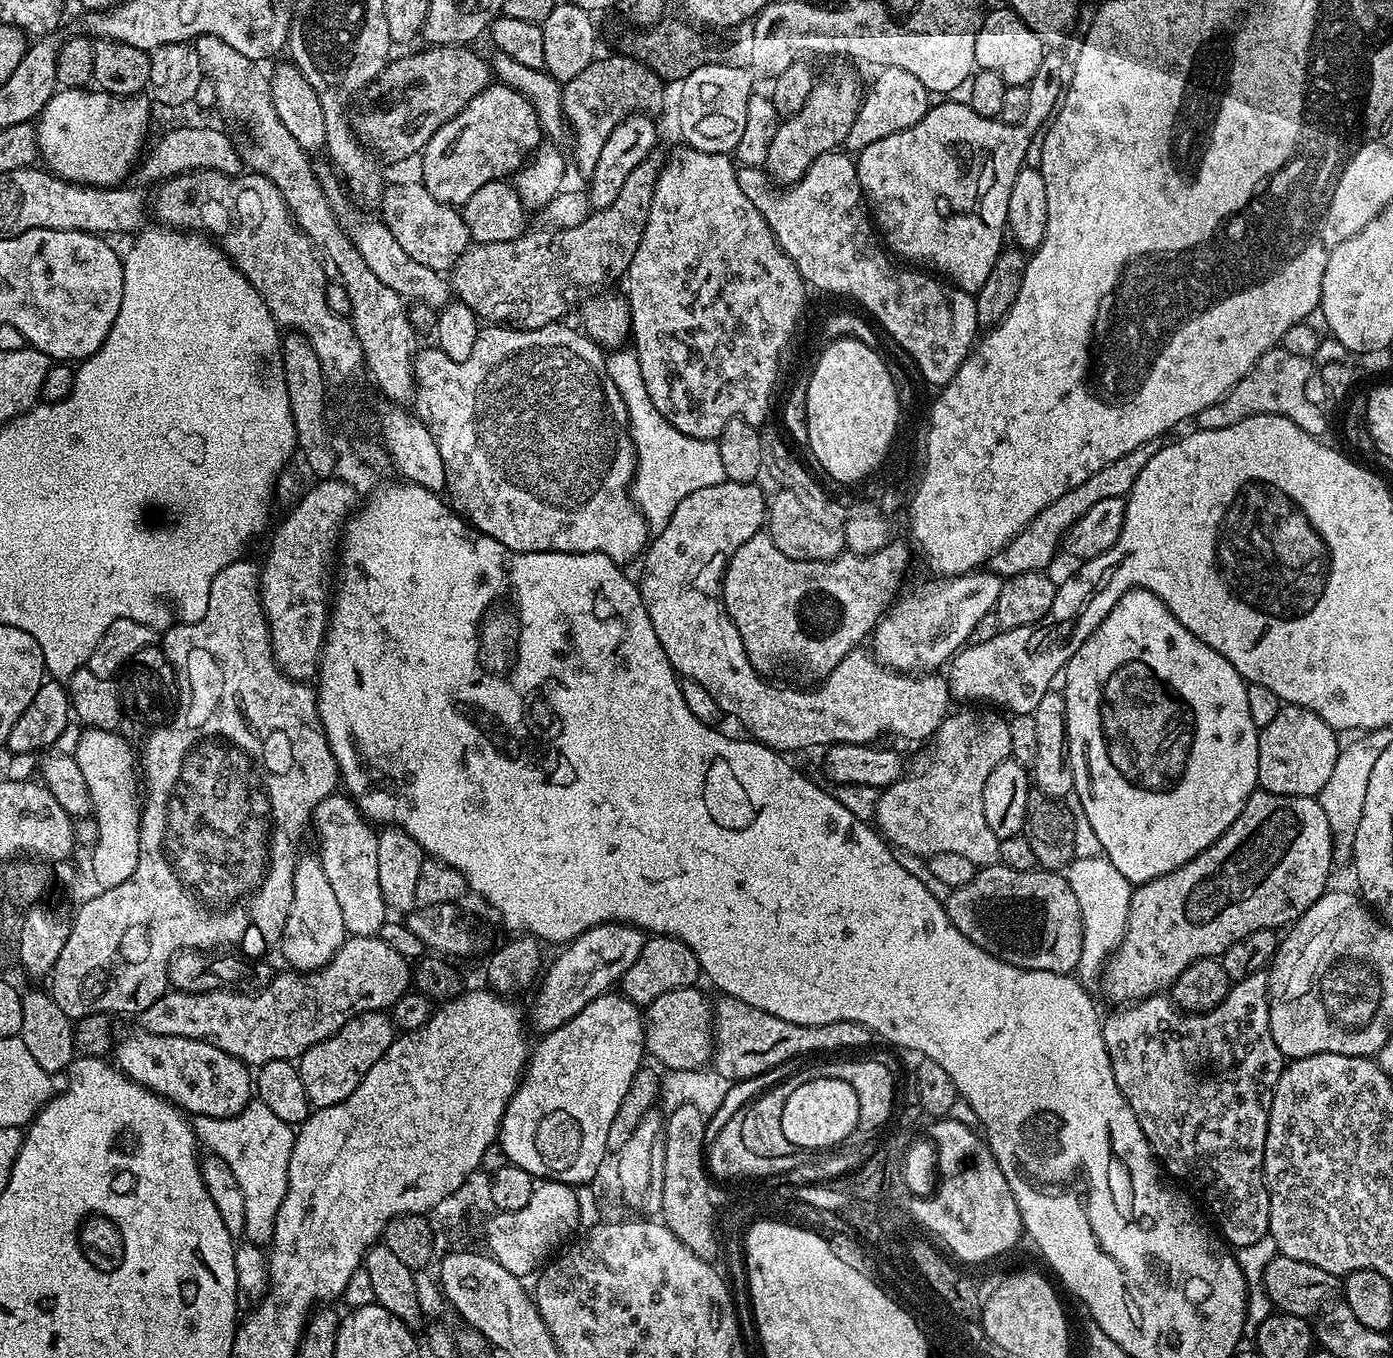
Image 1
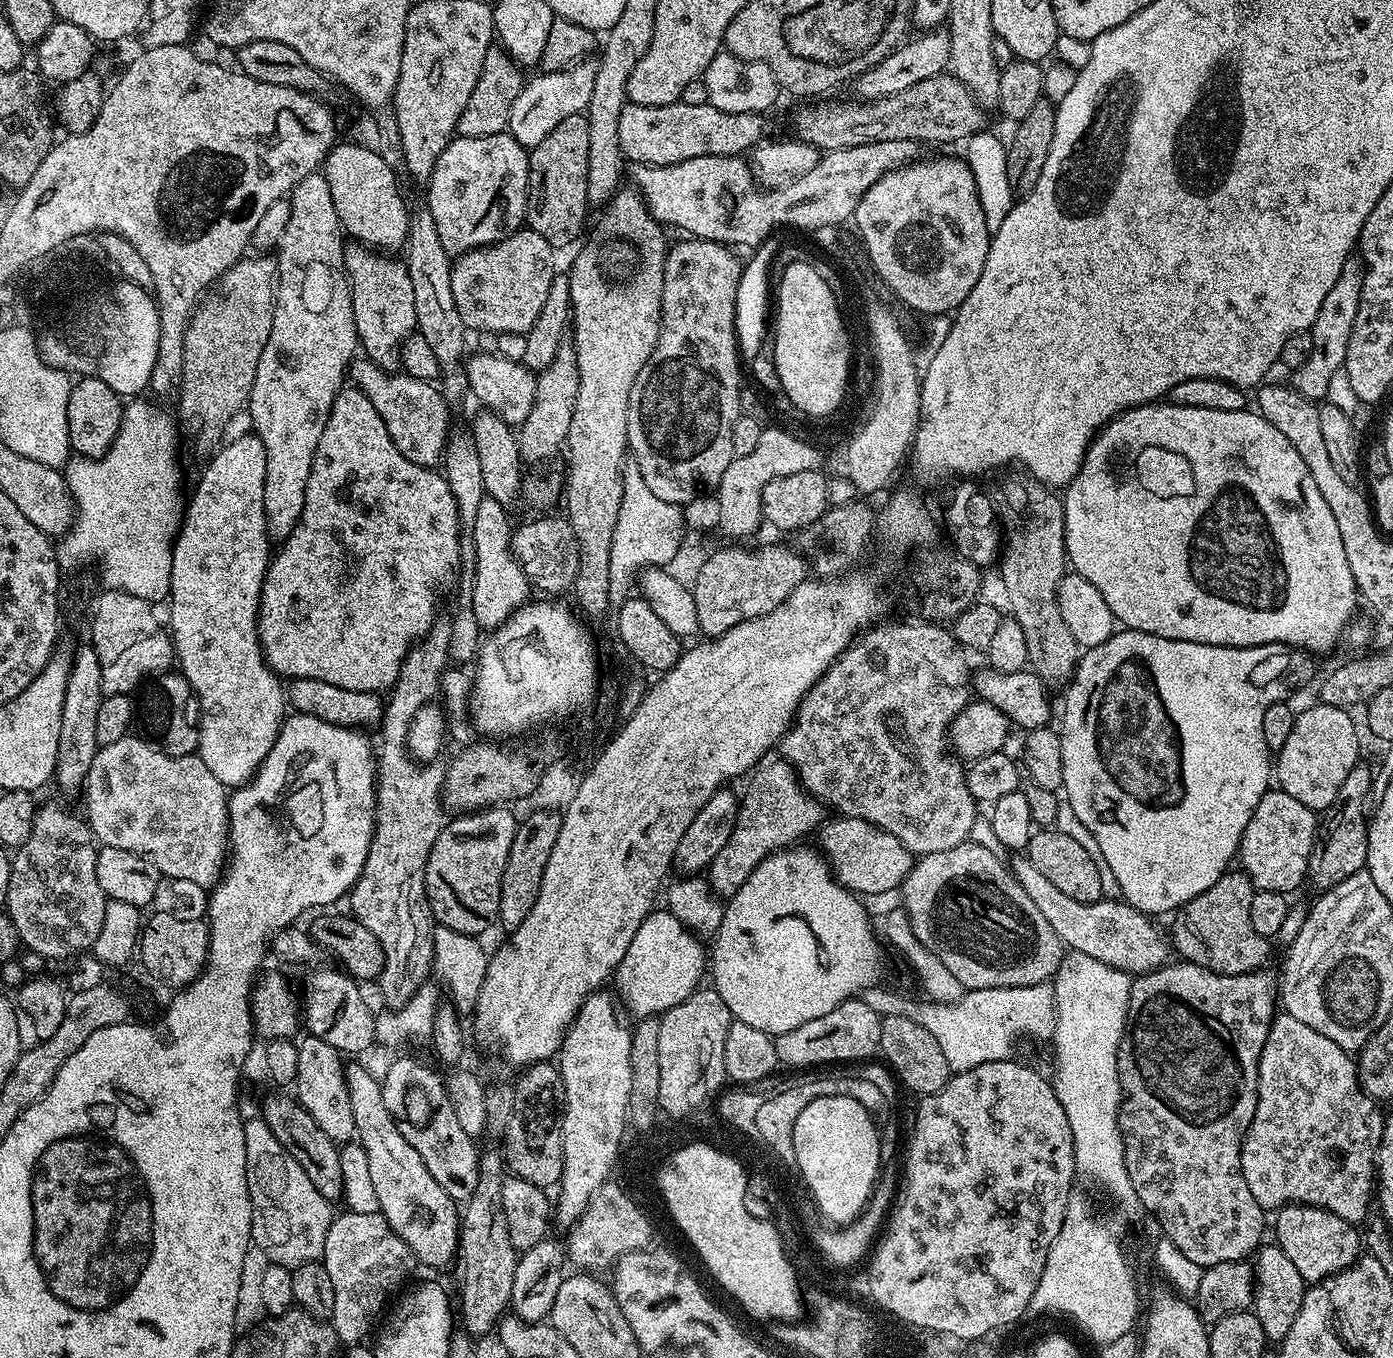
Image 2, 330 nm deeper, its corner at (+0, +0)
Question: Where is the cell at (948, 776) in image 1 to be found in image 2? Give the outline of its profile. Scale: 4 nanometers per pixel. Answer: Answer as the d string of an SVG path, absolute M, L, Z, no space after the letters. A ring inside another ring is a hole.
M1016 854L1011 857L1010 871L1017 882L1026 890L1026 895L1034 906L1042 913L1042 918L1050 922L1054 934L1058 934L1060 943L1073 952L1090 954L1090 958L1098 958L1098 962L1106 962L1106 966L1114 966L1133 977L1152 972L1169 963L1170 940L1160 928L1152 925L1151 915L1131 908L1127 902L1101 898L1097 904L1074 902L1074 898L1062 894L1058 886L1054 886L1030 863L1027 855Z

